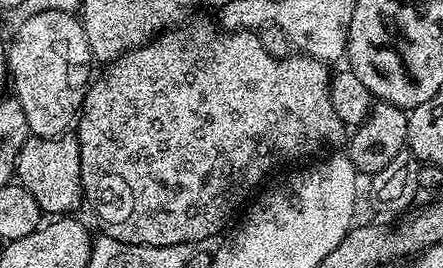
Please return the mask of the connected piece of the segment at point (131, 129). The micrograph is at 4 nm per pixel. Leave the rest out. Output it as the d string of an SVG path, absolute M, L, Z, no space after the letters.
M214 21L194 22L172 28L152 38L144 46L125 52L115 61L106 63L102 67L103 75L99 79L96 77L86 88L82 109L77 117L83 196L86 205L91 205L95 209L96 216L103 221L102 233L113 240L121 240L134 246L203 244L206 238L213 237L234 216L235 209L243 201L246 203L264 185L263 177L270 170L275 170L286 162L295 162L298 158L307 158L310 154L325 149L326 146L339 148L348 137L348 127L344 126L341 116L337 116L337 111L333 108L331 99L333 74L328 63L310 58L308 54L302 52L292 53L292 58L274 58L263 47L258 33L249 30L224 30Z

